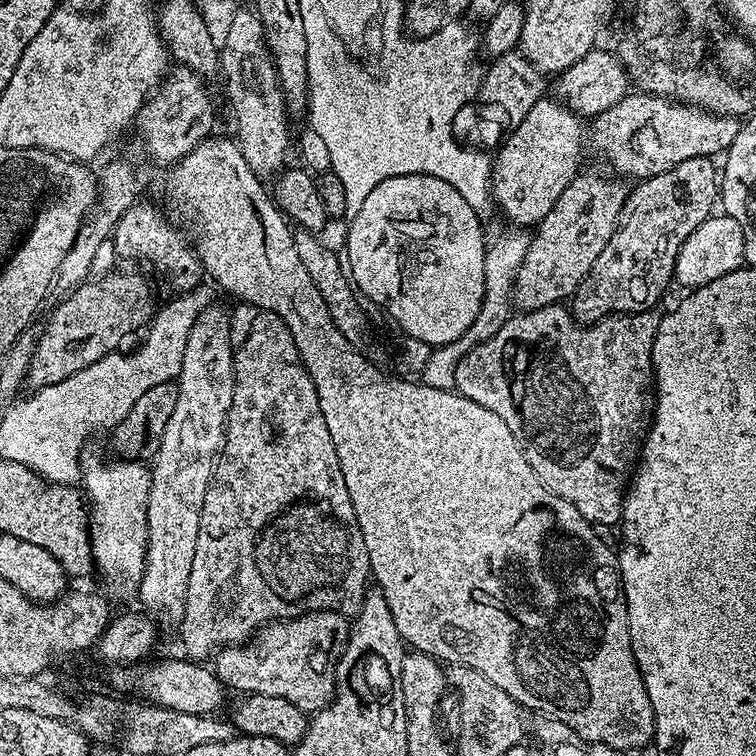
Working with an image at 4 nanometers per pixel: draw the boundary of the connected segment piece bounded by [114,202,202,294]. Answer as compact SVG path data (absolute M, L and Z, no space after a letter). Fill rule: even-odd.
M137 202L132 205L132 208L126 210L117 222L114 231L117 254L125 256L128 260L145 260L146 263L153 264L177 288L175 289L177 293L181 294L191 291L192 288L201 287L200 259L194 254L189 237L175 232L168 225L169 217L163 211L161 212L154 205L143 204L143 202Z

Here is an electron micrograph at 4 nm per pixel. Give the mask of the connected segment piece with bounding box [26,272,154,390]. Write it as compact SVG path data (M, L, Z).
M112 272L101 280L89 279L60 300L52 317L37 335L33 361L30 362L27 387L35 390L54 386L78 370L86 370L98 358L123 349L131 332L139 333L154 315L152 292L136 272Z

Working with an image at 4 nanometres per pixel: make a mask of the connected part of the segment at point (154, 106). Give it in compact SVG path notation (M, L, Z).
M181 64L165 75L132 124L134 142L144 155L158 164L171 166L213 133L214 106L204 84L201 77Z

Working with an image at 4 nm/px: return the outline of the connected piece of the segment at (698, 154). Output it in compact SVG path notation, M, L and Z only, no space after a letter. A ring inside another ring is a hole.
M633 91L608 110L602 110L590 124L590 144L602 159L608 160L613 173L620 178L633 176L633 181L674 170L686 158L719 157L738 138L741 121L735 116L716 116L703 108L677 103L667 95L647 96Z

